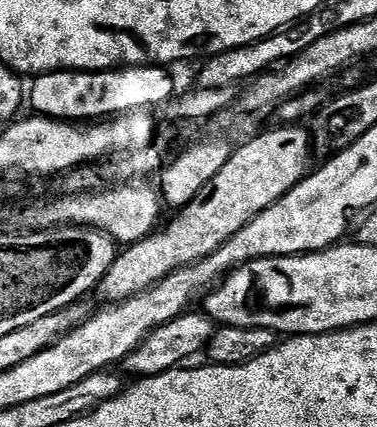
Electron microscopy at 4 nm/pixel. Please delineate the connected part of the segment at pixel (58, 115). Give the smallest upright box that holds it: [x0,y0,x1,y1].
[29,67,176,121]

